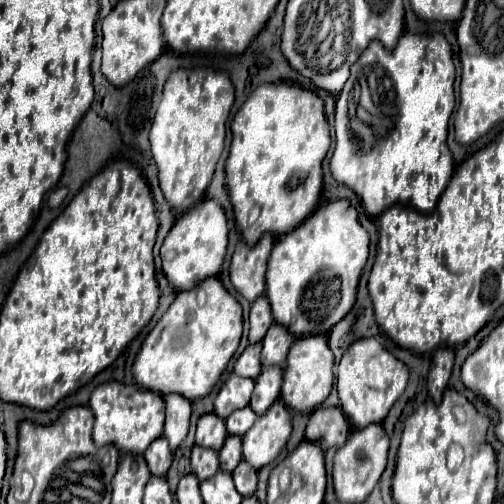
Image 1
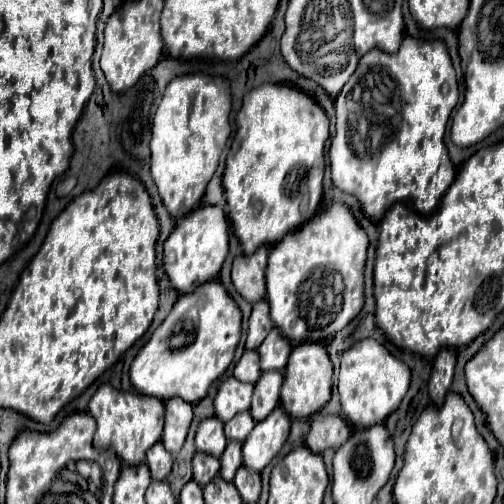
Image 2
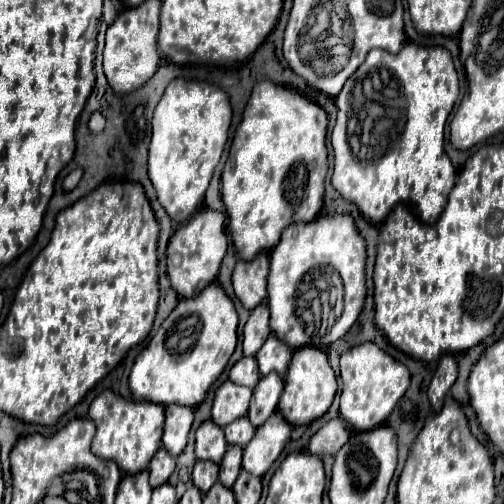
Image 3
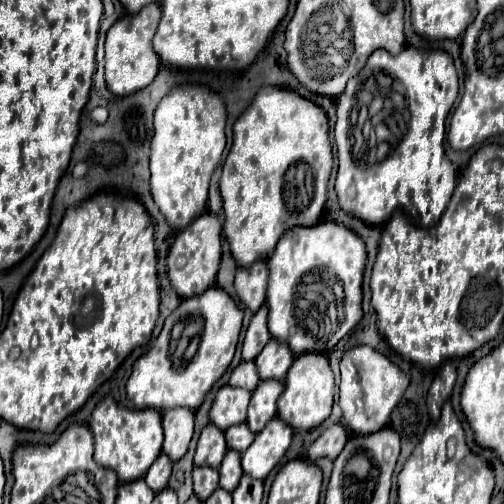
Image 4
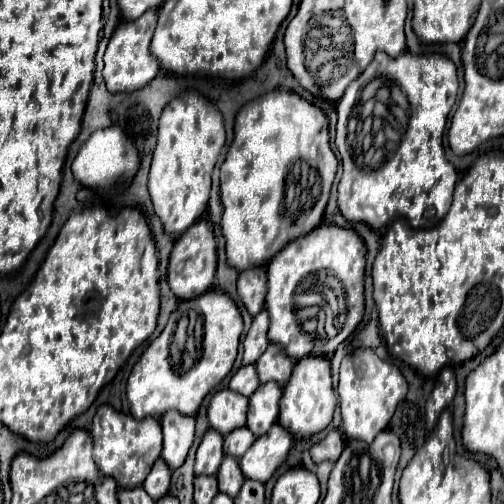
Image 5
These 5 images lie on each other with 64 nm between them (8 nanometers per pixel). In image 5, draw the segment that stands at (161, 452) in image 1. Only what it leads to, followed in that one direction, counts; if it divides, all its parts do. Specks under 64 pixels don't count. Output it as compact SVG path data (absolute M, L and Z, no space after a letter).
M160 458L160 460L156 460L156 464L152 466L152 470L150 470L150 474L146 476L146 480L144 480L144 488L146 488L146 492L154 498L154 500L158 500L160 496L164 496L166 492L168 492L168 488L170 488L170 468L168 468L168 464Z

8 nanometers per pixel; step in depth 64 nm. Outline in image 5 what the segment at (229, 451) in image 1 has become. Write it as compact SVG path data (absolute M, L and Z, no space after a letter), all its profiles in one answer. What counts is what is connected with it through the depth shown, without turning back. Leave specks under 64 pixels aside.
M226 456L220 468L222 468L222 470L218 470L220 492L226 492L228 496L234 498L238 494L240 486L242 486L242 480L244 480L242 472L236 470L236 468L240 468L240 464L238 464L238 460L234 456Z

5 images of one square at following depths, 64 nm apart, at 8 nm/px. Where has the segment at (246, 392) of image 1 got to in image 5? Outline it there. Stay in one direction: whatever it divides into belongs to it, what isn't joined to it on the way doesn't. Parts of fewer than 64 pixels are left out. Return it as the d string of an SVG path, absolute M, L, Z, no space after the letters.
M230 388L218 390L208 408L208 420L214 430L220 434L228 434L234 428L240 428L246 424L246 410L248 410L248 398L232 392Z

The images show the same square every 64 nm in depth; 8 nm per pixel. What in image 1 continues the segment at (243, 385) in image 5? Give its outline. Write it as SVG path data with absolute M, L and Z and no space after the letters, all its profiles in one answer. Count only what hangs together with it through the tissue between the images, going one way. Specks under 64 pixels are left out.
M260 342L246 346L246 350L238 356L234 364L234 372L244 378L256 378L262 372L260 364Z

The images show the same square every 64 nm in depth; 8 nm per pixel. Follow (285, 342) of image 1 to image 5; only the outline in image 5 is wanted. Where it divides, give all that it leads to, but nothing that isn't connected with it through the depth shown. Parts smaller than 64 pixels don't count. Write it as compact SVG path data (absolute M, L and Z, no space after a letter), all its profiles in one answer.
M270 344L254 366L262 384L274 380L284 386L294 368L294 360L278 344Z

